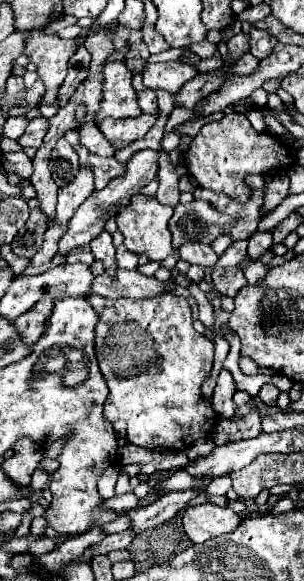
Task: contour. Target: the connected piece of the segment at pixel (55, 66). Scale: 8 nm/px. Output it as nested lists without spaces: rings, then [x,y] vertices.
[[[28,30],[27,34],[29,38],[23,54],[37,66],[37,74],[45,82],[47,92],[43,104],[53,104],[67,74],[67,60],[75,52],[75,42],[59,36],[47,36],[43,30]]]

